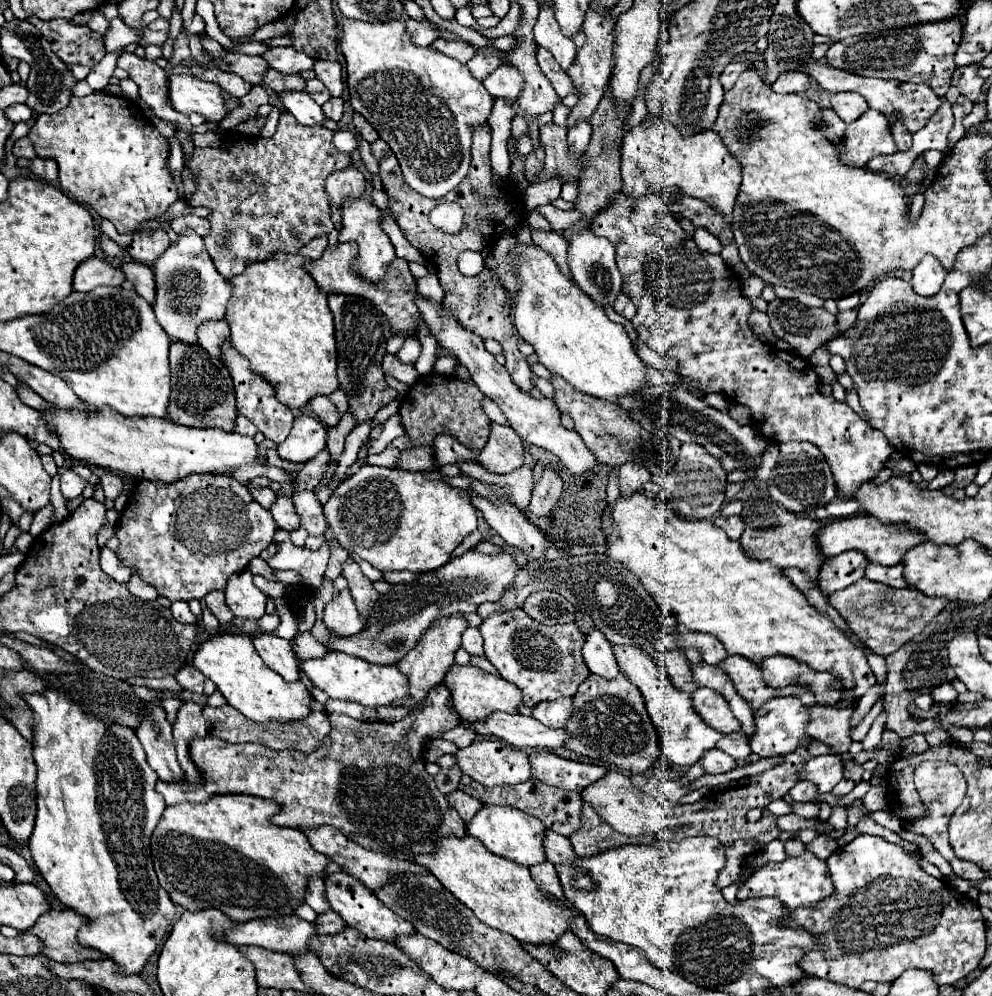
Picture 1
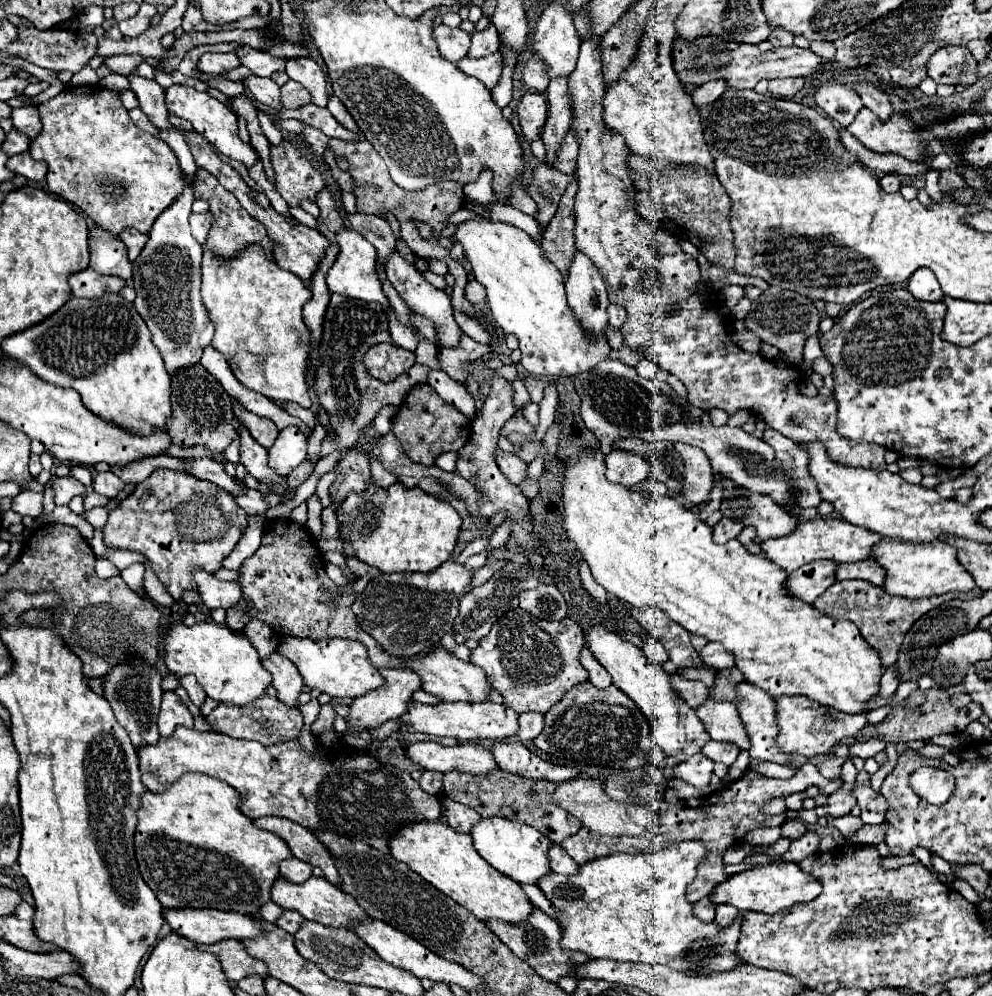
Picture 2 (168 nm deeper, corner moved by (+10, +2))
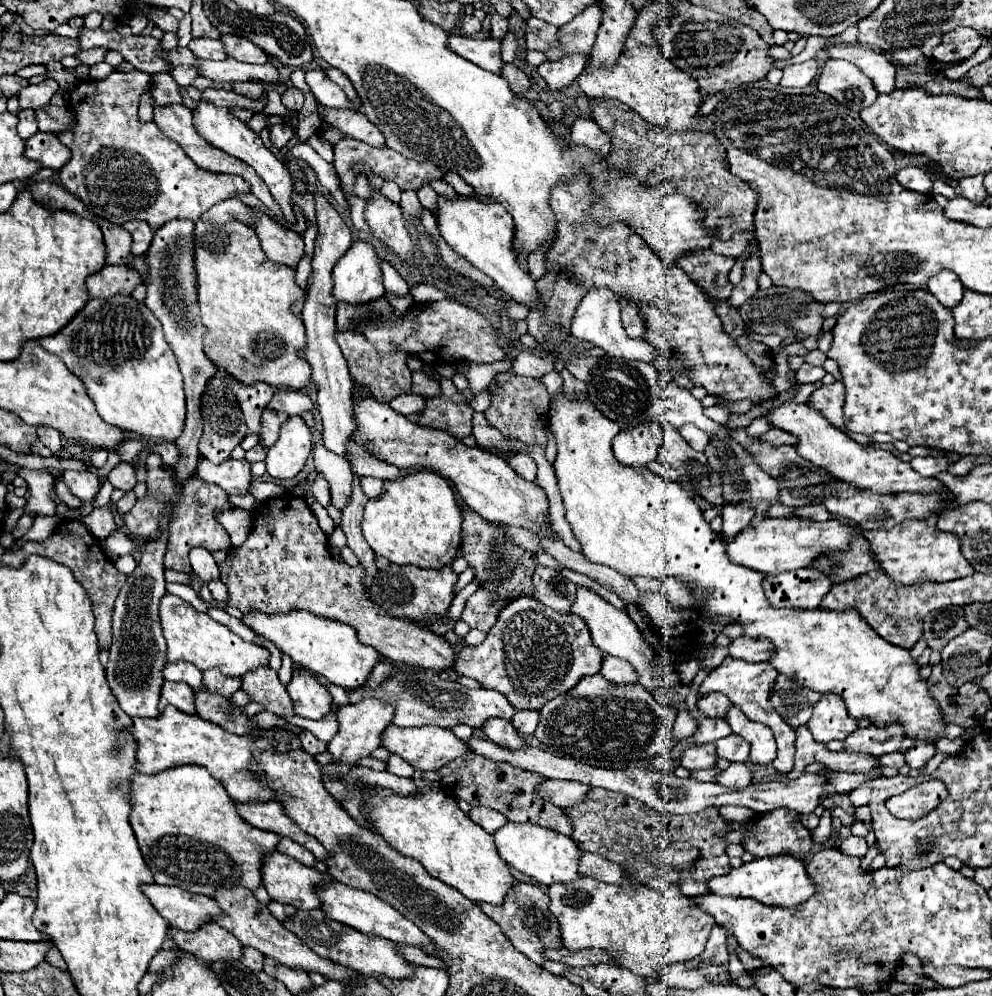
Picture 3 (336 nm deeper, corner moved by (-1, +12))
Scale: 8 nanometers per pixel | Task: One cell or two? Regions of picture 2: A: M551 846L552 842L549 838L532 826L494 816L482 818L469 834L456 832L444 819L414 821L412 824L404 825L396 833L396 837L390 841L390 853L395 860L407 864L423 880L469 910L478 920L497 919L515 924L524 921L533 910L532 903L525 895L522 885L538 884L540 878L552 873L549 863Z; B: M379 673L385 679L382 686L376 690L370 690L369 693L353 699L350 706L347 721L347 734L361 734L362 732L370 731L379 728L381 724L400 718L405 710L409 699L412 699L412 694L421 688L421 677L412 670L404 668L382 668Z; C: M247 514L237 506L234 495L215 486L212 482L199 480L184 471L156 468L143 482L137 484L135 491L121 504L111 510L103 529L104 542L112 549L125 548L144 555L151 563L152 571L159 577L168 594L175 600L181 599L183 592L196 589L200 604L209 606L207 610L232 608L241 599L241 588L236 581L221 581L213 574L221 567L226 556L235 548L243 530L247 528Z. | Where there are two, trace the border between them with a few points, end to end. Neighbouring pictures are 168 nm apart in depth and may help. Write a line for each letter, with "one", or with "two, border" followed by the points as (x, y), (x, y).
A: two, border (470, 833), (474, 849), (492, 867), (511, 877), (521, 885)
B: one
C: two, border (212, 574), (202, 568), (196, 569), (192, 573), (192, 579), (196, 588)

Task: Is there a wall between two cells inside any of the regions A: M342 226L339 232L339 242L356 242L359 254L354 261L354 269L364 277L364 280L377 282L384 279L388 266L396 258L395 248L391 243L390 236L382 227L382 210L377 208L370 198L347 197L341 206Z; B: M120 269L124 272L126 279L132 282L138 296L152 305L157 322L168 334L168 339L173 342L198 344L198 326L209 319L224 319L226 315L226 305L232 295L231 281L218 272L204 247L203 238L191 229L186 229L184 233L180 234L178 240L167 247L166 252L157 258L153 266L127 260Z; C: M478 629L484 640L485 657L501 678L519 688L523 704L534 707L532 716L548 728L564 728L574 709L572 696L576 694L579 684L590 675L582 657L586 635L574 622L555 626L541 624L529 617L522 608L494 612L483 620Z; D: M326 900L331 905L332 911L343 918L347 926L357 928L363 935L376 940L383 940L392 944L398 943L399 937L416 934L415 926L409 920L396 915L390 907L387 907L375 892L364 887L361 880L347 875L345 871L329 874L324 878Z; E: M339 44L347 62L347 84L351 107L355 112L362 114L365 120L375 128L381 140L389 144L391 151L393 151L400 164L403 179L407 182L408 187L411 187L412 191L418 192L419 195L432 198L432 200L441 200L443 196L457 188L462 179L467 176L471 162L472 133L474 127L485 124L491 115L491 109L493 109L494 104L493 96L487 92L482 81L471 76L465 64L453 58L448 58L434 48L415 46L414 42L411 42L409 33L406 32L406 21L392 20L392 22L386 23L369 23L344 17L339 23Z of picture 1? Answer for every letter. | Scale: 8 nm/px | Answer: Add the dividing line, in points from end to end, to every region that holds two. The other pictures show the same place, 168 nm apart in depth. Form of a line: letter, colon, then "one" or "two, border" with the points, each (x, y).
A: one
B: two, border (153, 266), (152, 274), (154, 276), (155, 295), (152, 298), (152, 304)
C: two, border (571, 697), (561, 696), (552, 700), (540, 701), (534, 707)
D: one
E: one

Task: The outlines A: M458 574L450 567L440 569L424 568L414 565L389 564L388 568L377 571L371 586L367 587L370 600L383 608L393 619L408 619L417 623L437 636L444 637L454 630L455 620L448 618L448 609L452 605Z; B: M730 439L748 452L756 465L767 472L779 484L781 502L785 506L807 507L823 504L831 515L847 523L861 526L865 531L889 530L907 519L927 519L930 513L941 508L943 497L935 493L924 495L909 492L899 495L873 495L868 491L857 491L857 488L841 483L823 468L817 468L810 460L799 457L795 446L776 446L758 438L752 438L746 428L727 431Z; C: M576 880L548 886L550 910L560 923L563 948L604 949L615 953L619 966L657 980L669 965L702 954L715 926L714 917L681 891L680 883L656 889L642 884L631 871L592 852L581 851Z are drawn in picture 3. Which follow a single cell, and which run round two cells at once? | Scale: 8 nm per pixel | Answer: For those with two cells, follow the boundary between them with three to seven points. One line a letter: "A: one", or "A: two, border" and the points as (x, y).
A: one
B: one
C: two, border (623, 869), (622, 878), (615, 883), (602, 881), (589, 875), (579, 875)

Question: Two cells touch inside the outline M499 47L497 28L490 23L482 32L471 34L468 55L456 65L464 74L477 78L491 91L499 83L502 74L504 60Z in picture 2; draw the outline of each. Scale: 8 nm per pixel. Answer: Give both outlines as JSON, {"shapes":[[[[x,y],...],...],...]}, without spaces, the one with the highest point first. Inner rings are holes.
{"shapes":[[[[493,23],[487,25],[482,32],[475,31],[471,34],[471,47],[469,47],[469,58],[481,58],[499,51],[500,41],[497,28]]],[[[497,51],[481,58],[469,58],[467,55],[461,58],[456,65],[464,74],[477,78],[491,91],[499,83],[503,62],[503,55]]]]}

